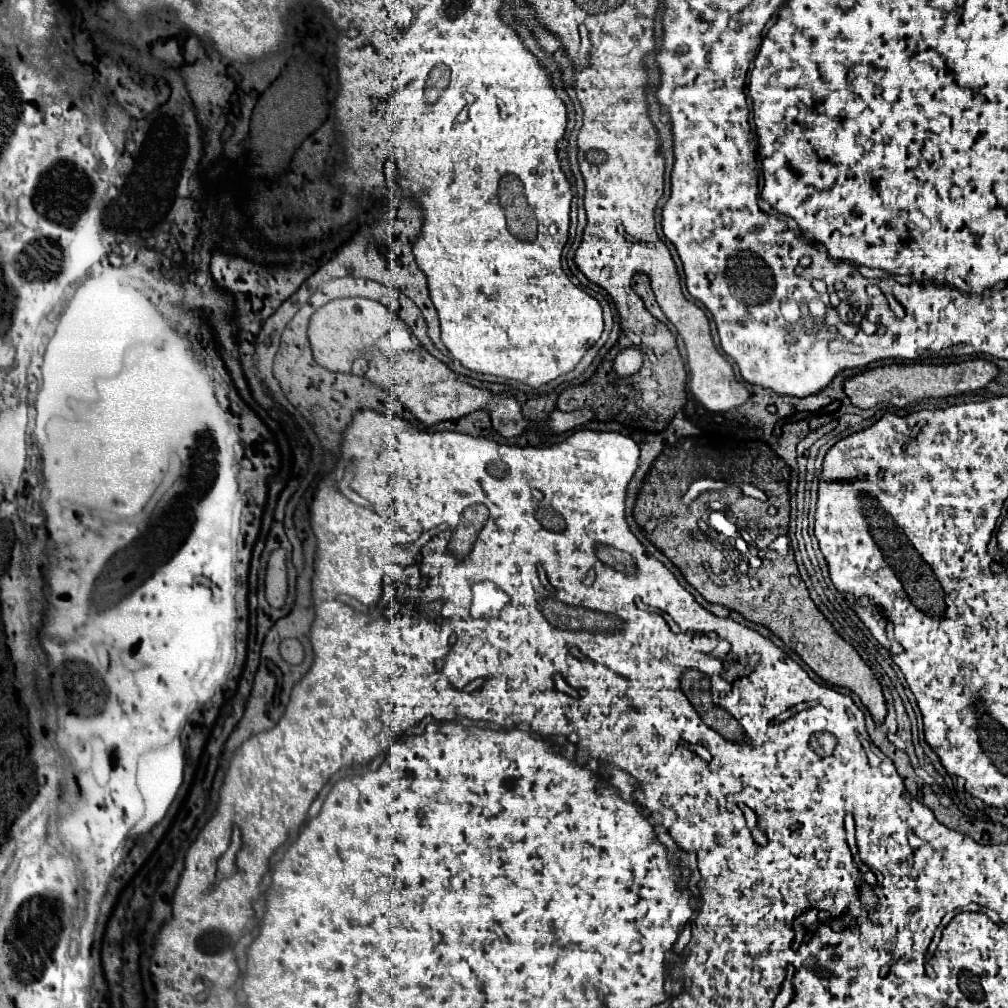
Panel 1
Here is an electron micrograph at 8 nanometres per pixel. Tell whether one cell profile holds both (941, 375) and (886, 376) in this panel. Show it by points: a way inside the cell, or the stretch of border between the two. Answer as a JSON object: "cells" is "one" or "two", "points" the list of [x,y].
{"cells":"one","points":[[940,379]]}

